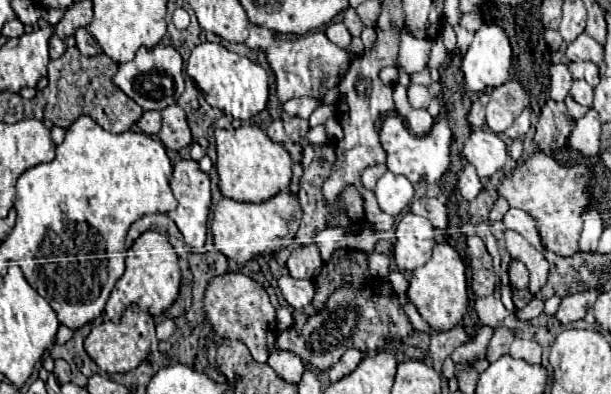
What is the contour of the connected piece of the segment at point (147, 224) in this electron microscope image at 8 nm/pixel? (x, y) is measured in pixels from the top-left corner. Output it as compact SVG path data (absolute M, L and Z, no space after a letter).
M147 214L147 216L139 218L135 224L131 224L125 246L129 248L129 246L135 242L135 238L137 238L139 234L147 232L147 230L157 230L157 232L167 234L167 238L169 238L171 246L175 248L175 252L179 254L179 258L187 258L187 252L189 252L189 250L187 250L185 242L183 242L183 236L181 236L179 228L175 226L175 222L173 222L167 214Z

